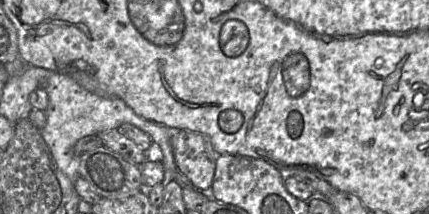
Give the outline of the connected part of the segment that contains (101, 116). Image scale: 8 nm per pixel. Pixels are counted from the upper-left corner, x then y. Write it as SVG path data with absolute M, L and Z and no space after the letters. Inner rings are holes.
M53 72L48 76L46 82L41 85L49 98L45 115L47 118L46 125L40 130L41 135L46 142L51 159L55 169L63 172L74 184L75 180L80 177L79 163L80 156L74 154L73 147L75 143L86 136L96 135L103 131L118 129L123 123L130 123L147 133L152 141L153 146L160 154L160 161L163 164L166 179L173 180L176 177L176 163L170 143L174 130L180 128L169 128L162 124L156 124L137 115L123 100L115 97L102 97L87 91L76 83L69 74Z

